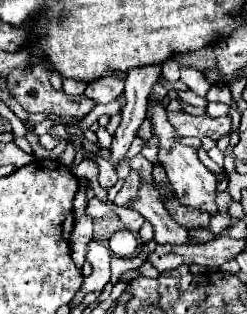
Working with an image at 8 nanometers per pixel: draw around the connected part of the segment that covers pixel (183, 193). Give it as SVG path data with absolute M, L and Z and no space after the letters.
M150 99L150 103L148 103L148 115L150 115L150 121L152 121L152 133L160 139L160 147L162 147L162 153L158 153L158 159L160 159L160 163L166 169L166 175L170 179L170 185L176 189L178 201L182 205L196 207L196 209L206 209L206 211L214 213L216 211L216 203L214 203L216 177L200 163L194 147L178 143L178 133L170 125L168 115L166 115L166 107L164 107L162 101Z

